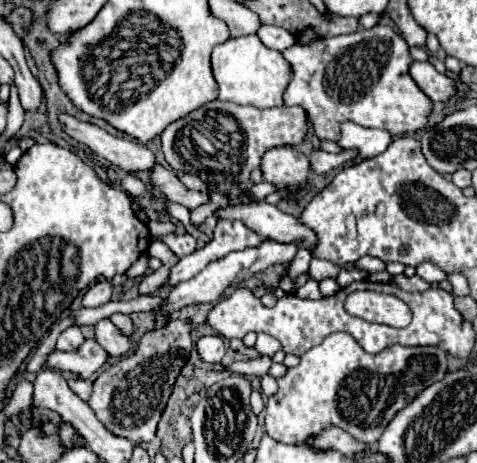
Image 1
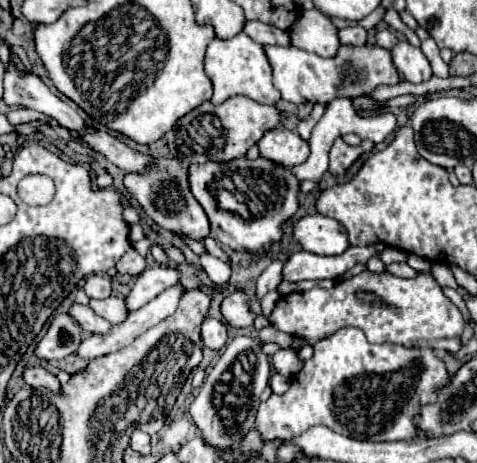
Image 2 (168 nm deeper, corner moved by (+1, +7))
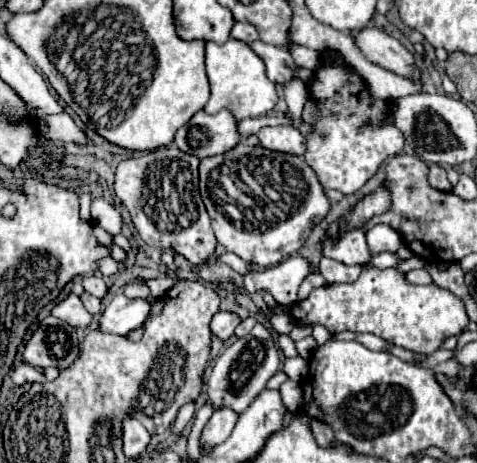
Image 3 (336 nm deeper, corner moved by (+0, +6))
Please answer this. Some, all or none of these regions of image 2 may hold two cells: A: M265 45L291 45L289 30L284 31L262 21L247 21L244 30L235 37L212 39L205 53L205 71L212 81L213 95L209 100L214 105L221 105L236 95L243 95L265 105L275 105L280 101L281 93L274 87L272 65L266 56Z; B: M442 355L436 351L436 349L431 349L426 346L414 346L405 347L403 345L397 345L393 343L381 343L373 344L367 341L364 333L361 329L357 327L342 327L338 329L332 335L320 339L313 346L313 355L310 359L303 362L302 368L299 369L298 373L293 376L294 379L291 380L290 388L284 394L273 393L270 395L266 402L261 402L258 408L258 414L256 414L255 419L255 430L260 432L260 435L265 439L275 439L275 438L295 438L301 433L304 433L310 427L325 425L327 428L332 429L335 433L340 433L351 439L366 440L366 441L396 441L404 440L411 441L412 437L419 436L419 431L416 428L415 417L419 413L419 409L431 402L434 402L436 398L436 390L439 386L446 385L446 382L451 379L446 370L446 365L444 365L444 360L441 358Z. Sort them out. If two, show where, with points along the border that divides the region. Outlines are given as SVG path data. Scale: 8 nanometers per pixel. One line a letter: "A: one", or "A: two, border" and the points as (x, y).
A: two, border (242, 30), (251, 38), (264, 45)
B: one

